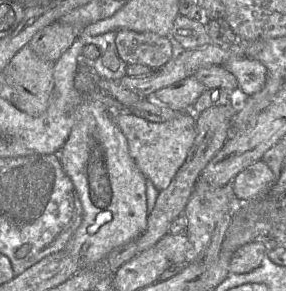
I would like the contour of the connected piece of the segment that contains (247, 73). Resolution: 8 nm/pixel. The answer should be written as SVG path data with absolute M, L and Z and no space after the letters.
M242 57L229 60L223 66L236 77L245 96L251 96L264 87L267 69L261 62Z

